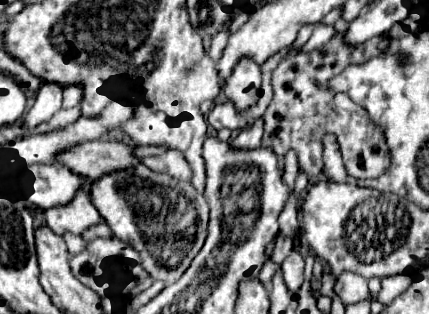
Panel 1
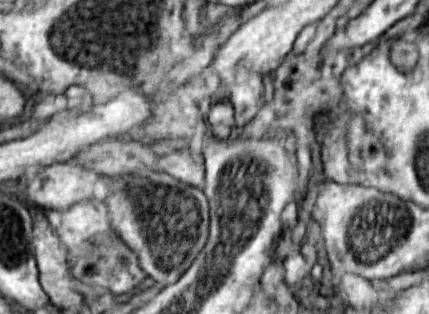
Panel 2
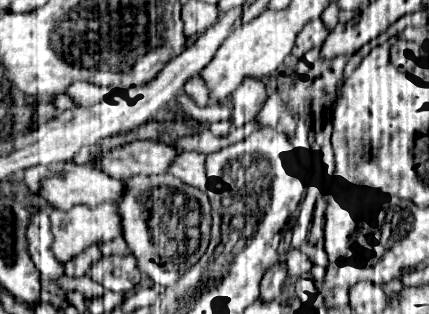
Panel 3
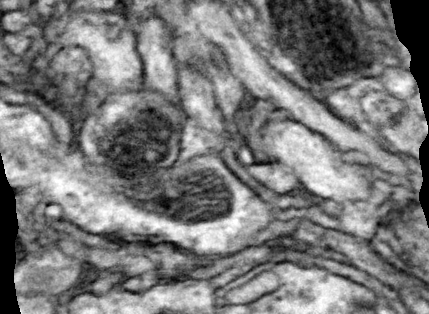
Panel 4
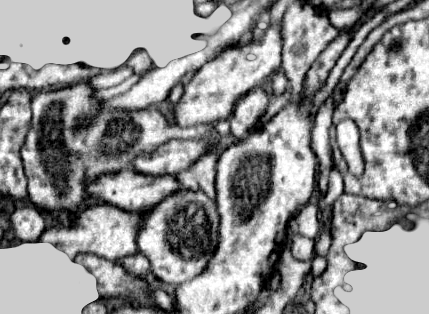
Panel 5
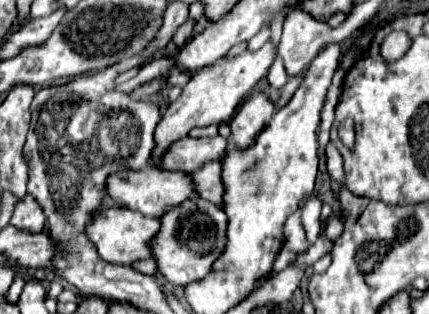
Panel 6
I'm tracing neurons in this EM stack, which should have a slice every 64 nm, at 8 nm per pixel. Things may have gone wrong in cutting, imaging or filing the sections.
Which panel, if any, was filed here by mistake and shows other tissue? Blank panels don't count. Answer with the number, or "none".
none

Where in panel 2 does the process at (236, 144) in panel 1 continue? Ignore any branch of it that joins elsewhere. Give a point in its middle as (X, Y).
(258, 128)

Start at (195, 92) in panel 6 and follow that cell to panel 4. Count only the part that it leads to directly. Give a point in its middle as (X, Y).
(319, 168)

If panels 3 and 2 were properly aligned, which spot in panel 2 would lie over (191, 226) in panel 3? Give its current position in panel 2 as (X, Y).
(191, 226)

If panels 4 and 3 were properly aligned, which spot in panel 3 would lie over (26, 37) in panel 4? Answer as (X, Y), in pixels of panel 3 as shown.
(51, 309)

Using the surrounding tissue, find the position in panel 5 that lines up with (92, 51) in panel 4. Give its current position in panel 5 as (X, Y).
(81, 249)

